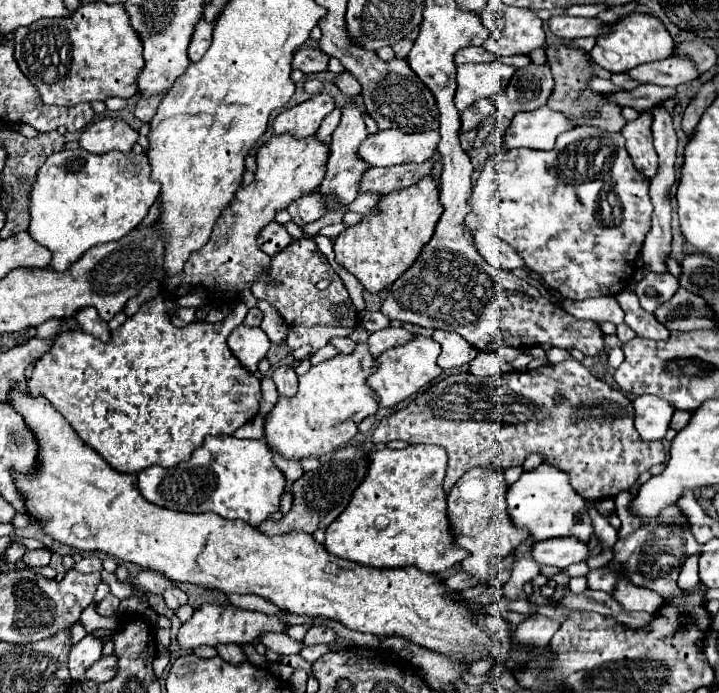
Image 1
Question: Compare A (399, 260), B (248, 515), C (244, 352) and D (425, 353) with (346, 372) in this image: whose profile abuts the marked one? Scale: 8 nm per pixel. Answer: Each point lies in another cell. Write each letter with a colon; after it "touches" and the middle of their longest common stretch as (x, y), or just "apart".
A: apart
B: touches (267, 443)
C: apart
D: touches (370, 385)

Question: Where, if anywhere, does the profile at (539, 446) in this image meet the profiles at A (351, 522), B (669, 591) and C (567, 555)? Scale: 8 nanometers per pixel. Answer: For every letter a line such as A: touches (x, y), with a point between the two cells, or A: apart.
A: touches (447, 459)
B: touches (621, 490)
C: apart

